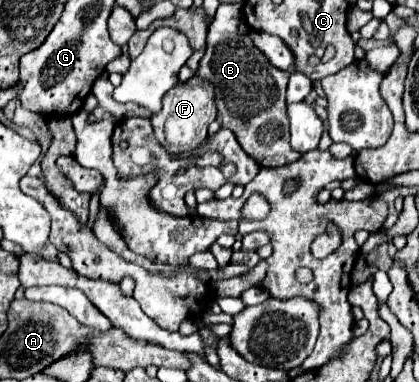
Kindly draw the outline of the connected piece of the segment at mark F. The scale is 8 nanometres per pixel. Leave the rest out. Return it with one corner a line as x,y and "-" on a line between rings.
193,76
189,82
179,82
163,96
161,112
151,116
153,136
159,140
159,144
165,150
169,150
169,154
189,154
205,142
207,128
215,120
215,116
217,116
217,108
215,108
215,92
211,82

